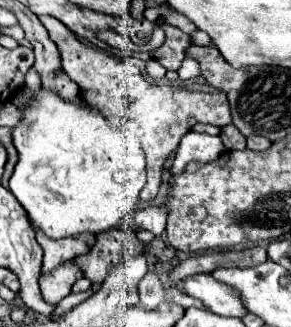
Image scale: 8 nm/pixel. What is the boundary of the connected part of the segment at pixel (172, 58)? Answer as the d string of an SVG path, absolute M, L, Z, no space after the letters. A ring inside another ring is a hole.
M166 26L166 40L160 48L152 50L150 56L154 60L158 60L166 70L178 70L182 60L184 60L184 50L190 44L190 36L186 36L184 32L180 32L174 26Z

